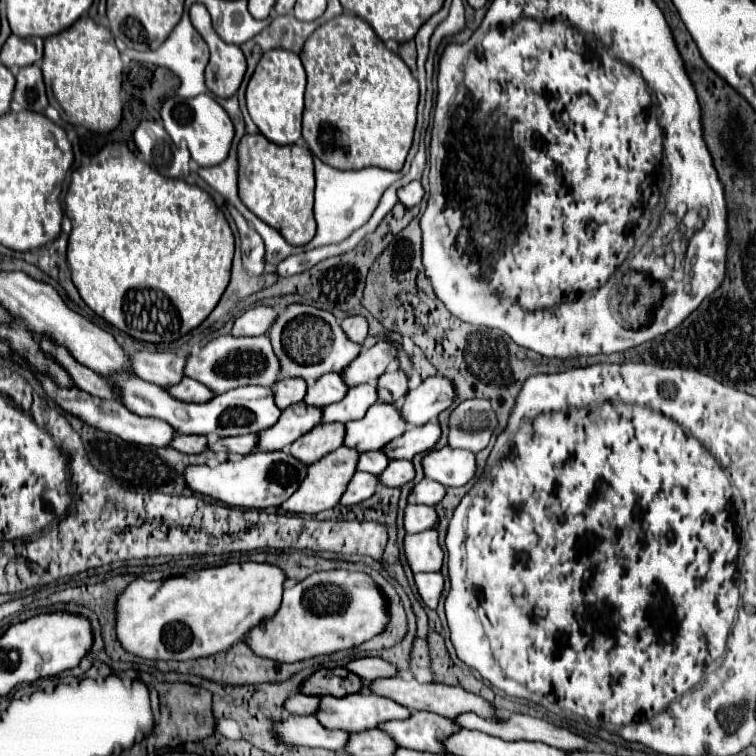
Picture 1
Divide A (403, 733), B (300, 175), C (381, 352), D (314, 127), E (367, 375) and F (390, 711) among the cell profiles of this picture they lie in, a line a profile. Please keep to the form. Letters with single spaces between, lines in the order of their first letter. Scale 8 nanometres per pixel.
A
B
C E
D
F

